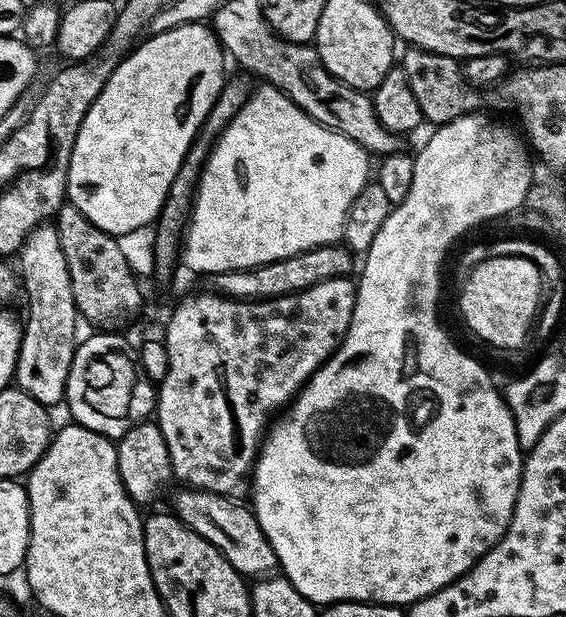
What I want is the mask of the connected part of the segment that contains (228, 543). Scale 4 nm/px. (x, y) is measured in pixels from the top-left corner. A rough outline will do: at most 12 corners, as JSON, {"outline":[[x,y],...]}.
{"outline":[[186,485],[175,518],[244,577],[276,570],[246,502]]}

